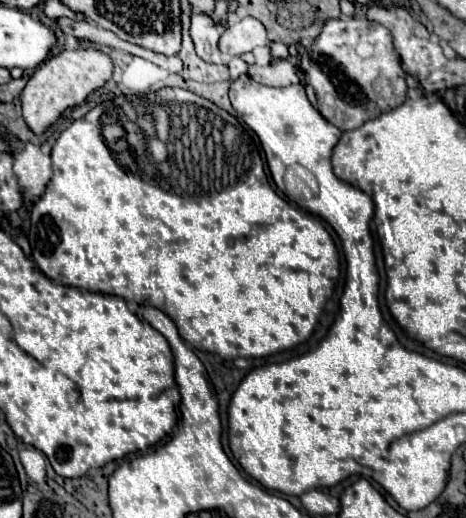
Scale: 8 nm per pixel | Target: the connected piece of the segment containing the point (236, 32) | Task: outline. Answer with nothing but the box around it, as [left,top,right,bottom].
[218,17,270,55]

